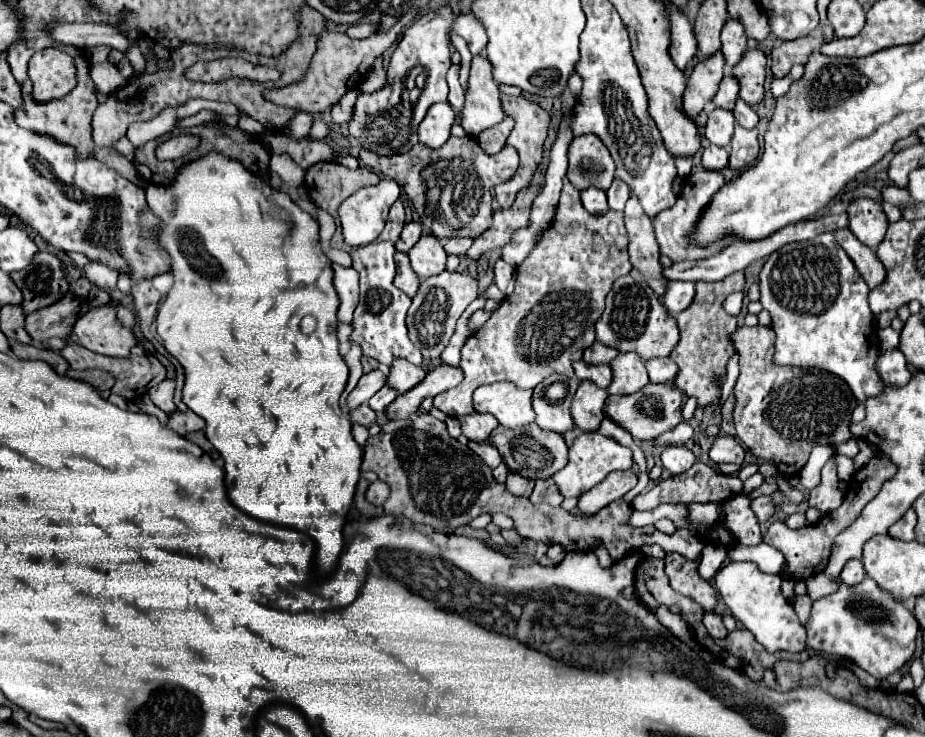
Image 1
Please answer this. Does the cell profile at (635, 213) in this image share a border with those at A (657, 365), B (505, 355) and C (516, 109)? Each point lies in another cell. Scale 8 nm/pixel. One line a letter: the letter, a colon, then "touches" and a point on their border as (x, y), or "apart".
A: apart
B: touches (628, 240)
C: apart

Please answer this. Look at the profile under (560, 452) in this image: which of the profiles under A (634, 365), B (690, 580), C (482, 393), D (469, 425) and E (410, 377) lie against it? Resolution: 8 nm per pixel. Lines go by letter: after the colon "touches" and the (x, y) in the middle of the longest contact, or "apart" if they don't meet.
A: apart
B: apart
C: touches (515, 427)
D: touches (491, 431)
E: apart

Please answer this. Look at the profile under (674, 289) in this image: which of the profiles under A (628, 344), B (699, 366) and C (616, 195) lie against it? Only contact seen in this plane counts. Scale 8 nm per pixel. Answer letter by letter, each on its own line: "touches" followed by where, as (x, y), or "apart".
A: touches (666, 308)
B: touches (690, 302)
C: apart

